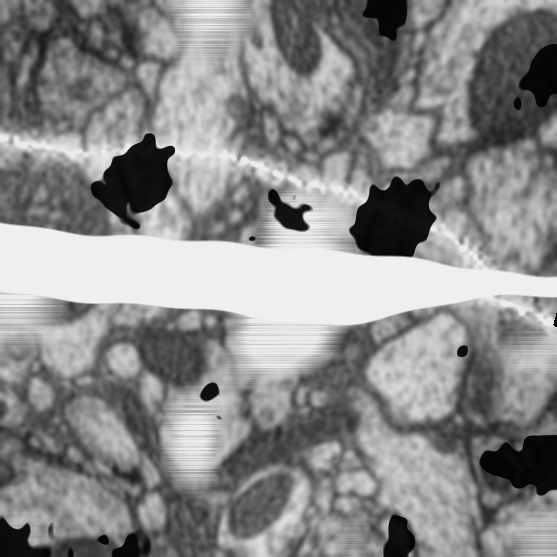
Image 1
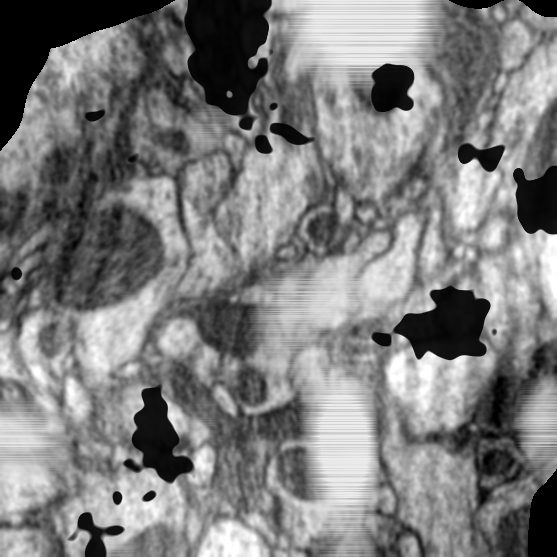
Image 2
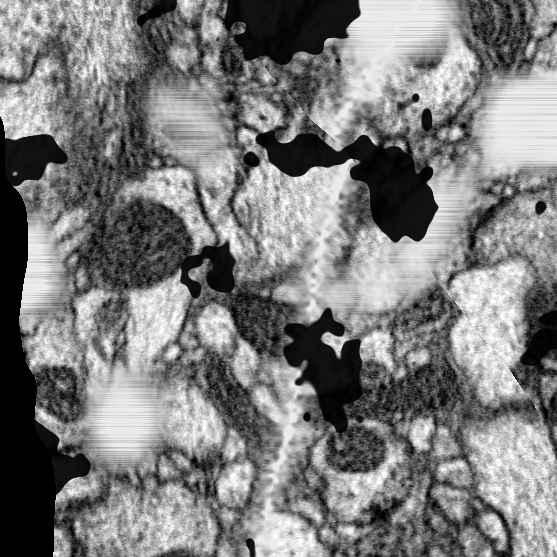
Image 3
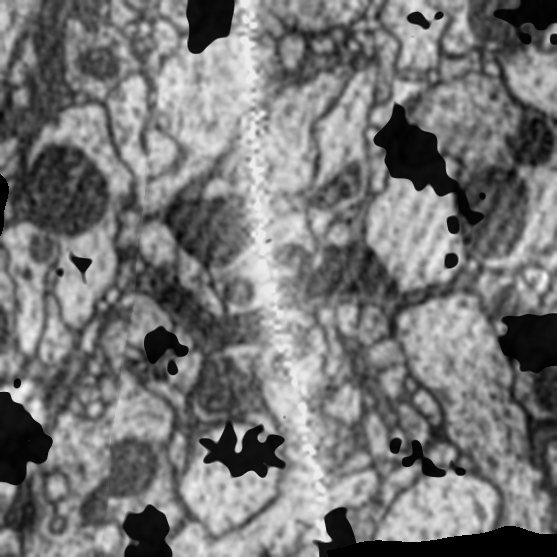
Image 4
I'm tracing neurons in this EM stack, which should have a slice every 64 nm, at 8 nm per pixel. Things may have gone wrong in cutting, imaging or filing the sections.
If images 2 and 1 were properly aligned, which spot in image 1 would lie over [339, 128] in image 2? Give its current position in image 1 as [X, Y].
[265, 68]

